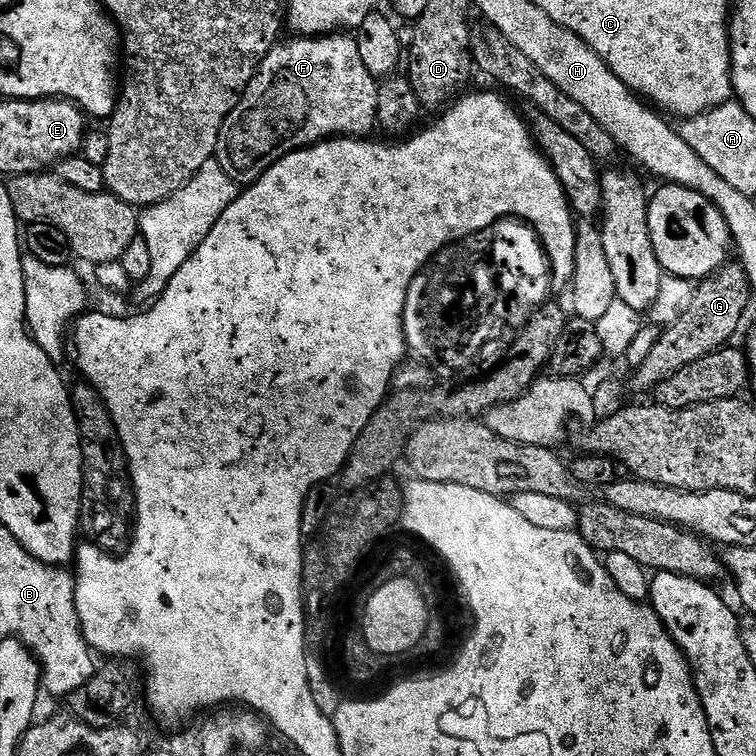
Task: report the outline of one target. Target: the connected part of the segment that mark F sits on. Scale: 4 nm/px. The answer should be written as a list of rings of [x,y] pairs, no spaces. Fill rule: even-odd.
[[[329,34],[296,38],[293,44],[284,43],[277,43],[270,54],[266,54],[260,71],[248,84],[236,109],[226,118],[218,138],[214,158],[237,186],[247,186],[262,178],[262,174],[266,174],[274,162],[299,148],[311,148],[313,144],[333,138],[368,138],[373,135],[372,128],[377,127],[380,86],[377,77],[366,70],[362,54],[358,54],[358,42],[351,35]]]

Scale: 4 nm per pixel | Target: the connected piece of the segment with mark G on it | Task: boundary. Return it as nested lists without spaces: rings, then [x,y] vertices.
[[[729,262],[724,267],[705,276],[696,284],[694,302],[690,302],[690,310],[682,314],[678,322],[667,325],[663,329],[664,337],[648,352],[648,357],[640,364],[640,369],[632,376],[632,384],[640,392],[651,393],[659,384],[666,382],[682,366],[690,366],[719,348],[729,347],[733,343],[732,335],[740,328],[744,320],[744,311],[752,300],[754,285],[748,280],[743,264]]]

